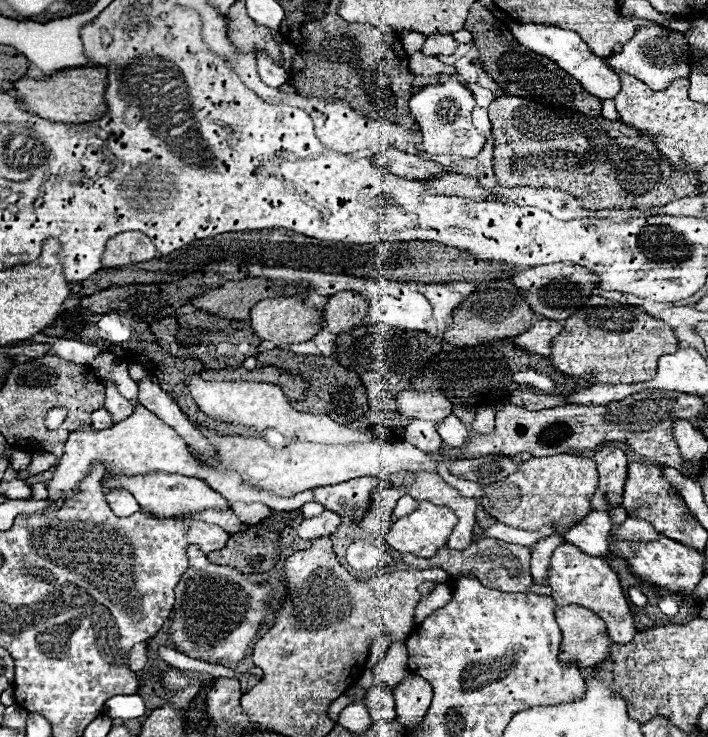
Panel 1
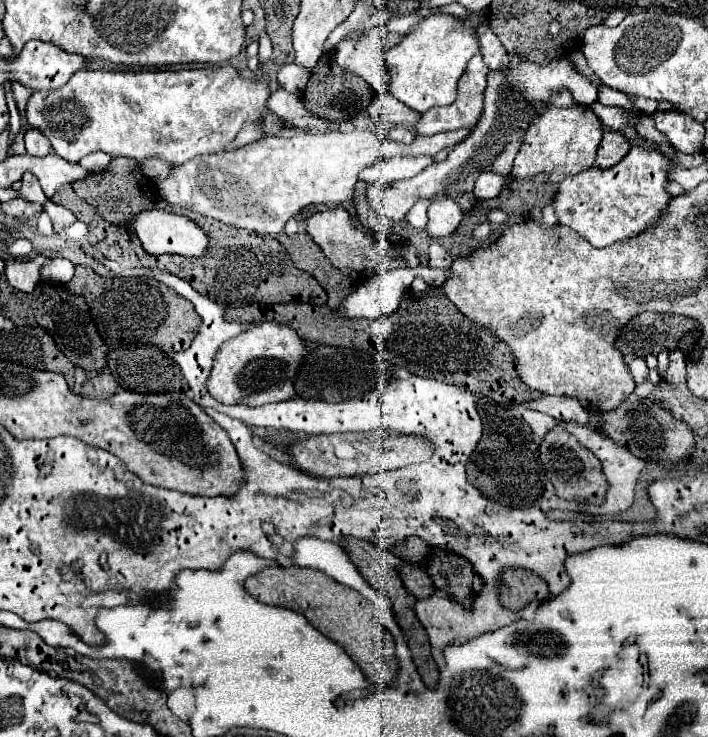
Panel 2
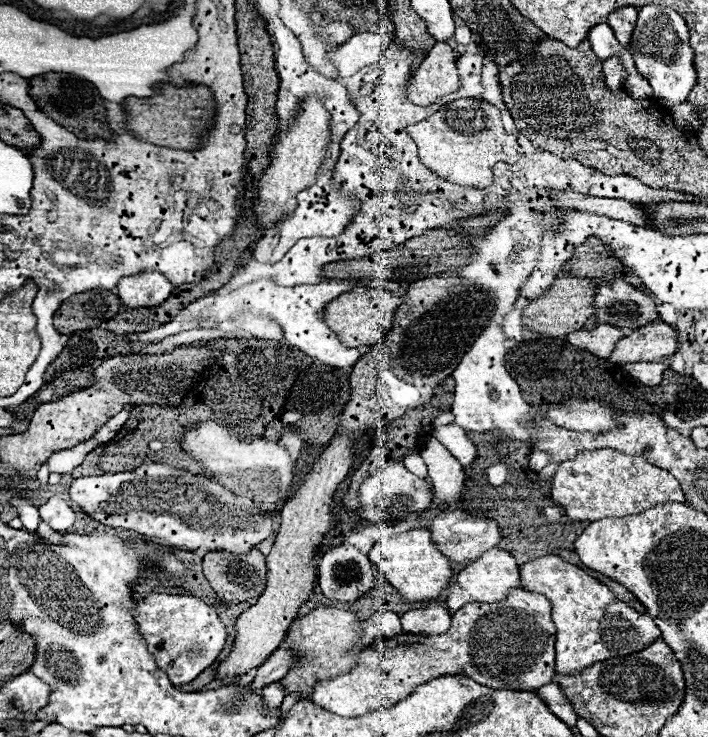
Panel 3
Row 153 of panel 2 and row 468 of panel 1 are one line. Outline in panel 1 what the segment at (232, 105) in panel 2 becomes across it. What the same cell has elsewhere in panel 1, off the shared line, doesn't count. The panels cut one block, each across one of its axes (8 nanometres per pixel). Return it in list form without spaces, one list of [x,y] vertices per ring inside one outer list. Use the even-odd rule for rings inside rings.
[[[140,404],[136,406],[132,416],[114,424],[108,430],[94,430],[92,426],[80,426],[78,430],[68,434],[68,440],[64,444],[64,454],[62,454],[62,458],[58,458],[56,470],[54,470],[52,478],[48,480],[48,500],[52,502],[50,506],[56,506],[58,502],[68,502],[76,494],[76,488],[80,486],[80,482],[88,476],[92,464],[96,464],[96,462],[106,466],[102,480],[152,474],[152,472],[168,472],[168,474],[182,474],[182,476],[190,476],[190,478],[200,478],[210,488],[214,488],[218,494],[226,496],[230,502],[244,502],[244,504],[262,502],[262,504],[266,504],[278,512],[296,510],[306,502],[314,502],[312,492],[300,492],[300,494],[282,498],[282,496],[270,494],[270,490],[258,490],[258,488],[246,484],[240,478],[240,474],[236,474],[236,472],[222,472],[222,470],[200,464],[190,454],[188,444],[172,428],[162,424],[152,412],[148,412]]]

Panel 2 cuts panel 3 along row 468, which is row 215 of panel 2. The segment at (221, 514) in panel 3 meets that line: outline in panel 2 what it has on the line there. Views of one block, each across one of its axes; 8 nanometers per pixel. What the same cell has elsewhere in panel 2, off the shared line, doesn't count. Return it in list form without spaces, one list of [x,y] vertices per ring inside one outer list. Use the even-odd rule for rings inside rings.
[[[144,210],[144,212],[140,212],[130,222],[130,230],[140,240],[144,252],[148,252],[152,256],[180,254],[180,256],[186,256],[186,258],[196,258],[196,256],[204,256],[206,248],[208,248],[208,236],[194,220],[190,220],[188,216],[170,214],[170,212],[164,212],[164,210]]]

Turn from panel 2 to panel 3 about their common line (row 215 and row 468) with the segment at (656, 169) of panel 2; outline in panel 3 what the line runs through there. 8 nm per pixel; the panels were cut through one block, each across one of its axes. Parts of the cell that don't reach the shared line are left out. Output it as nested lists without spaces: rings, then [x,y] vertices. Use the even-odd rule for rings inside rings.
[[[600,448],[600,450],[580,450],[572,460],[564,460],[558,464],[556,474],[552,476],[552,498],[558,506],[564,508],[564,514],[572,520],[598,520],[598,518],[620,518],[620,516],[632,516],[640,514],[642,510],[648,510],[658,504],[668,502],[686,502],[684,492],[678,484],[678,480],[662,468],[656,468],[646,462],[644,456],[630,456],[616,452],[612,448]]]

